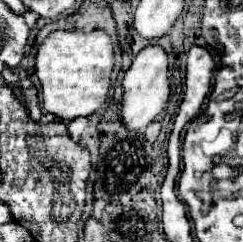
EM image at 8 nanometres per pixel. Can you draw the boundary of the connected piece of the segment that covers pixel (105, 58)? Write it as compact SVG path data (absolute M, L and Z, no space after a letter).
M54 30L36 52L36 76L42 84L42 104L46 112L62 120L90 116L108 100L110 80L114 70L112 38L104 30L76 32Z

